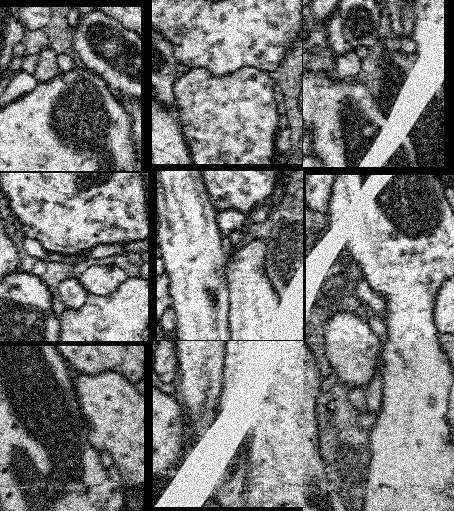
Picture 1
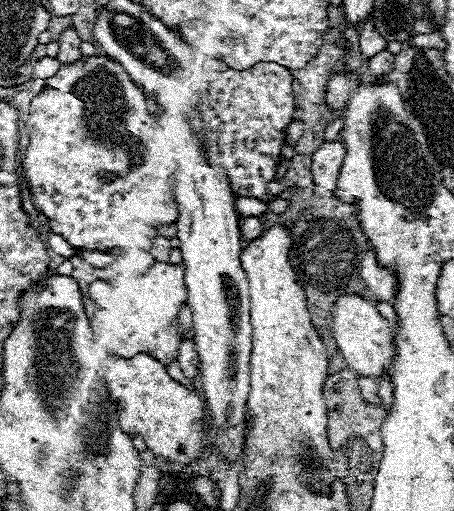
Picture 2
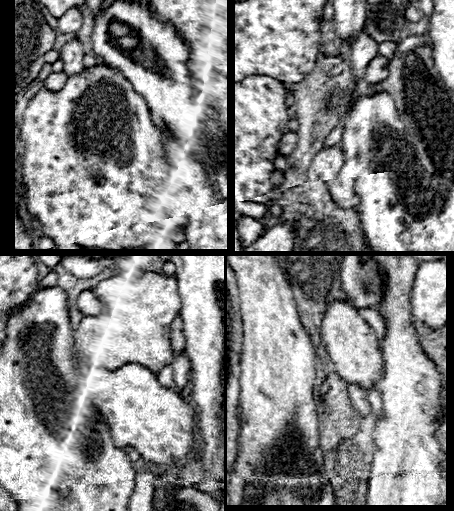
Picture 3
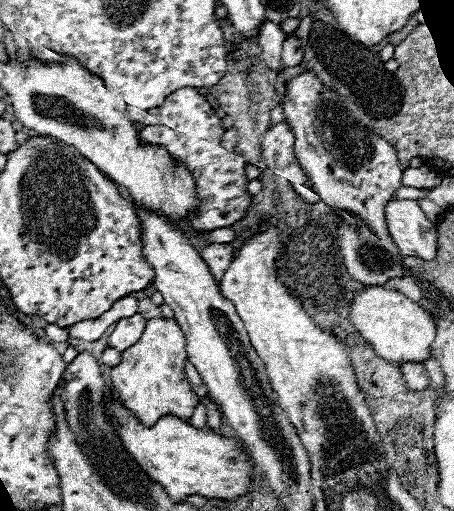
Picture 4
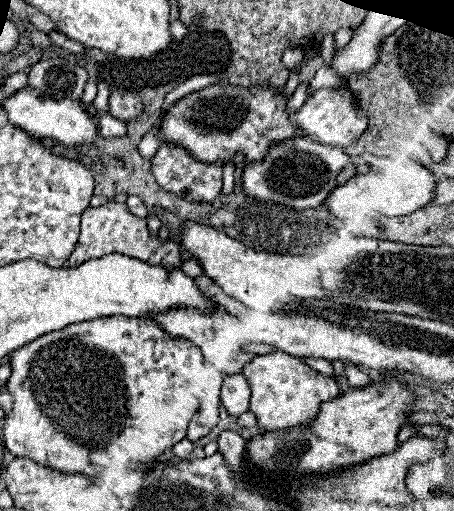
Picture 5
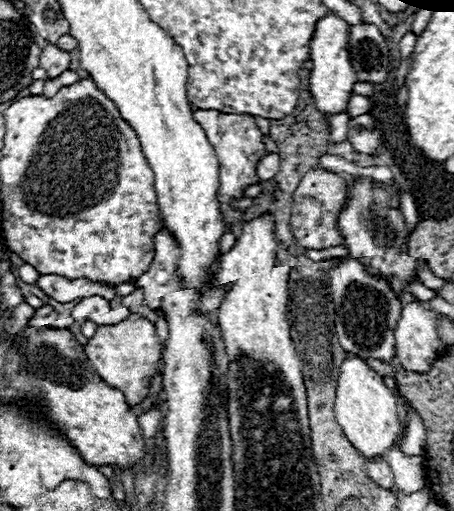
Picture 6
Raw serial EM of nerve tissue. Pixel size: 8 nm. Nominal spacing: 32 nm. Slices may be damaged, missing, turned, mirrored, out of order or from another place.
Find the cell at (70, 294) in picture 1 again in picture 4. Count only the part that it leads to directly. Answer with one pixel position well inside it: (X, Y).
(110, 357)

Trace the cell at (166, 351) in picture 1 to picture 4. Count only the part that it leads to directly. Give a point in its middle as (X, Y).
(215, 416)

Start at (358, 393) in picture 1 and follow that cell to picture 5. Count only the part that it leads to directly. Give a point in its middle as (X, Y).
(447, 191)

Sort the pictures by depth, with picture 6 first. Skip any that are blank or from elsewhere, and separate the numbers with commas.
6, 5, 4, 3, 2, 1

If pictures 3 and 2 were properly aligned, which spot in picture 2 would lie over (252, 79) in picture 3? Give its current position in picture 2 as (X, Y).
(259, 66)

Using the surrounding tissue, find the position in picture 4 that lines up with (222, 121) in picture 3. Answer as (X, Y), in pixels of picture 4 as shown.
(173, 168)

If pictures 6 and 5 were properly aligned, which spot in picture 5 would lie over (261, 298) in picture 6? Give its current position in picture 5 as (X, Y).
(251, 270)

